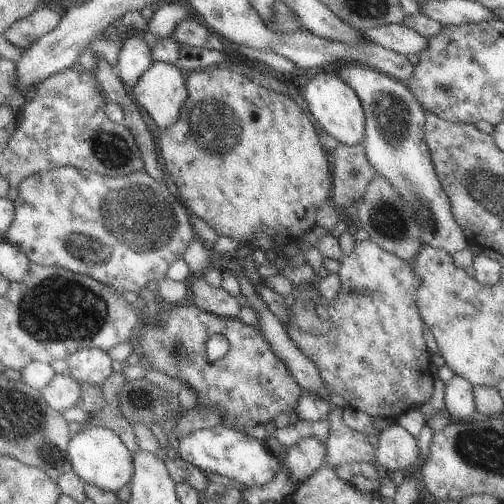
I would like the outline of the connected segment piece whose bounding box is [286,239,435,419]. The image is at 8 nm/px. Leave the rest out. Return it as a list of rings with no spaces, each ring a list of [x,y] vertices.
[[[368,239],[355,241],[354,250],[341,260],[338,274],[341,289],[334,300],[327,302],[330,320],[320,332],[302,331],[295,324],[286,328],[300,352],[314,363],[326,390],[341,396],[346,406],[367,412],[372,417],[396,419],[403,412],[430,402],[434,394],[435,373],[429,365],[430,354],[422,335],[426,324],[415,301],[420,279],[412,263]]]

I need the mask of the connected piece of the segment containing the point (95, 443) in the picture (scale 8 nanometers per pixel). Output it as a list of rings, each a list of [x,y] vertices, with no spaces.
[[[84,426],[68,441],[67,451],[73,471],[88,485],[116,493],[132,480],[135,471],[132,454],[120,439],[120,435],[112,429]]]

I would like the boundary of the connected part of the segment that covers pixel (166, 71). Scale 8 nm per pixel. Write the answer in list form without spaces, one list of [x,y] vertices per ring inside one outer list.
[[[158,60],[144,71],[130,94],[164,131],[180,118],[187,99],[186,81],[178,65]]]

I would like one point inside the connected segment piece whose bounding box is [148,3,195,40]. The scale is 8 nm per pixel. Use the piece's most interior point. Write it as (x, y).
(163, 23)

